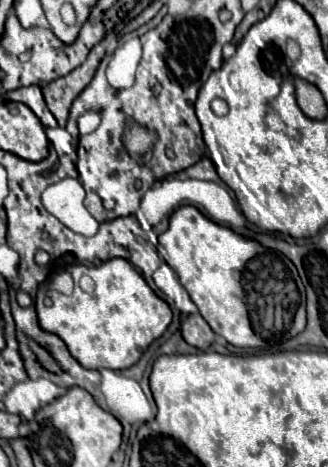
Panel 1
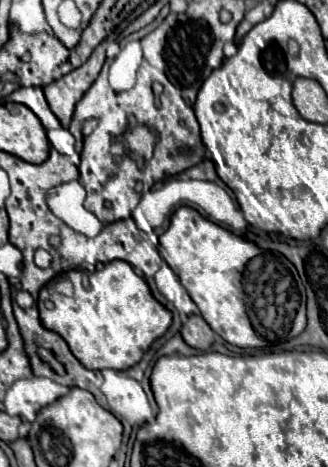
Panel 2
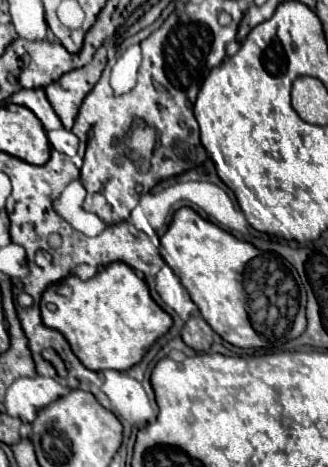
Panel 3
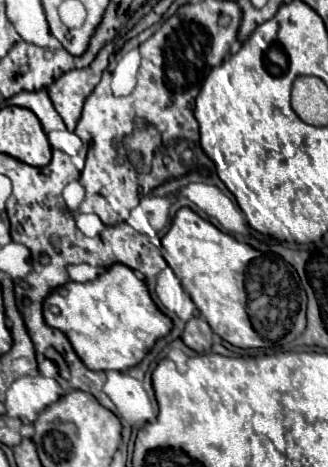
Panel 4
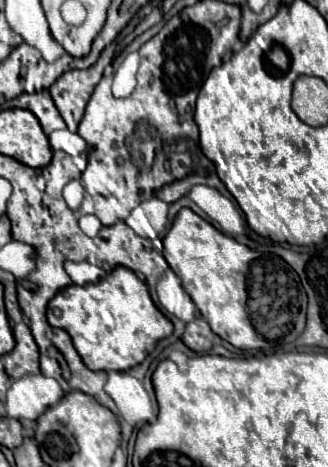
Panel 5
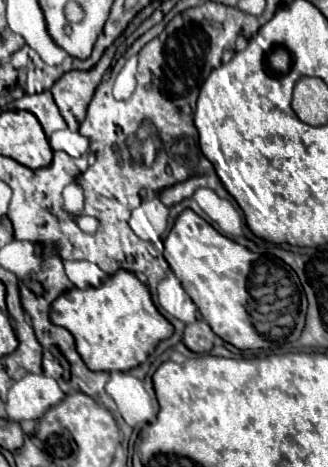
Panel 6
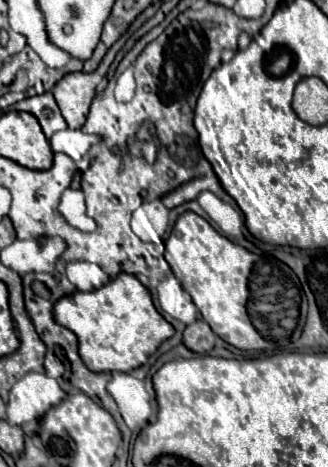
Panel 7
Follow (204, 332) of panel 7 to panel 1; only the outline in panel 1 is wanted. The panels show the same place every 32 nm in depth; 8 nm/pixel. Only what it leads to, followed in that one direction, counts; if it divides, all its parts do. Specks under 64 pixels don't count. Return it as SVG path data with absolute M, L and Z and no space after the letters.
M200 314L188 316L188 320L182 324L180 332L182 332L184 340L198 350L208 350L210 344L214 342L214 332Z

